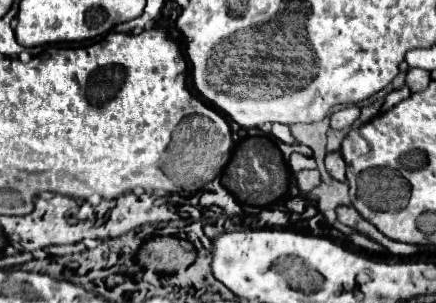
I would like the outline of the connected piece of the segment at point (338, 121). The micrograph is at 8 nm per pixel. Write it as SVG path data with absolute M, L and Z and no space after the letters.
M346 107L346 109L340 109L340 111L332 113L330 125L332 125L332 129L350 129L352 123L358 117L360 117L360 109L358 107Z

